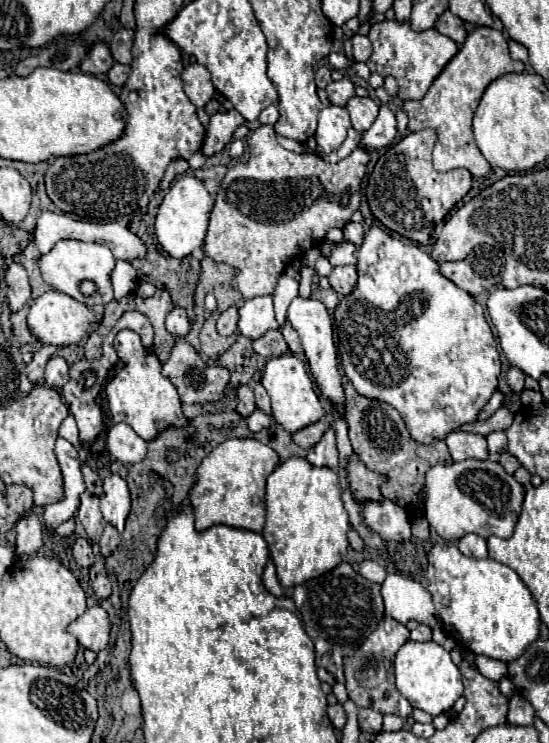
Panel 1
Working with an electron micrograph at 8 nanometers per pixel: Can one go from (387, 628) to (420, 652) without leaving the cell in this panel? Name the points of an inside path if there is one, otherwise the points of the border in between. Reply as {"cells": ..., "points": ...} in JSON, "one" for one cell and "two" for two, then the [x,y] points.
{"cells":"two","points":[[409,640],[396,653],[394,667],[396,687],[410,701],[413,708]]}

